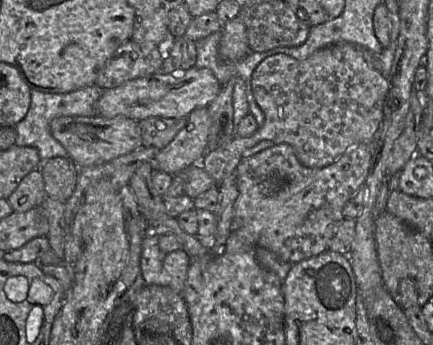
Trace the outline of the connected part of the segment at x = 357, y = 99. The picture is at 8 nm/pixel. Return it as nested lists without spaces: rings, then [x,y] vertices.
[[[353,44],[329,45],[302,61],[284,54],[271,55],[256,67],[251,85],[255,101],[265,115],[265,122],[253,135],[235,137],[226,145],[206,152],[201,165],[218,185],[235,171],[243,158],[243,151],[262,140],[290,145],[306,167],[322,168],[332,164],[353,146],[374,139],[384,117],[384,104],[390,89],[389,80],[371,67],[360,48]]]

